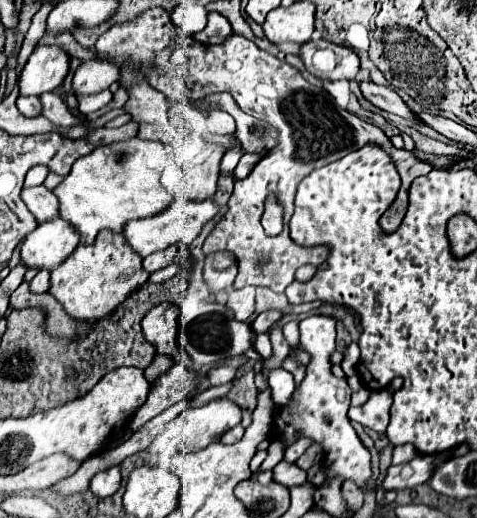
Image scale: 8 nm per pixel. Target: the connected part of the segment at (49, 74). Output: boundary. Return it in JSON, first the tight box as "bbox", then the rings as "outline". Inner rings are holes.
{"bbox":[19,45,69,95],"outline":[[[37,45],[19,75],[19,95],[43,95],[57,89],[69,71],[69,55],[55,45]]]}

